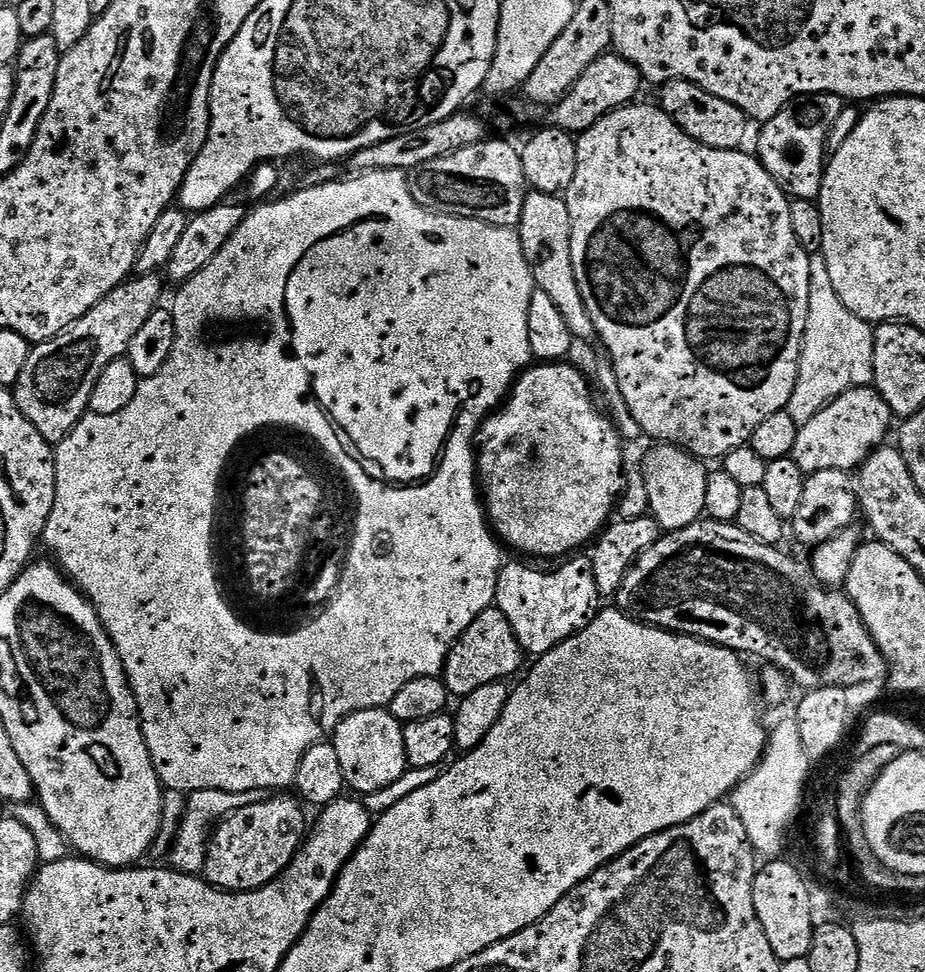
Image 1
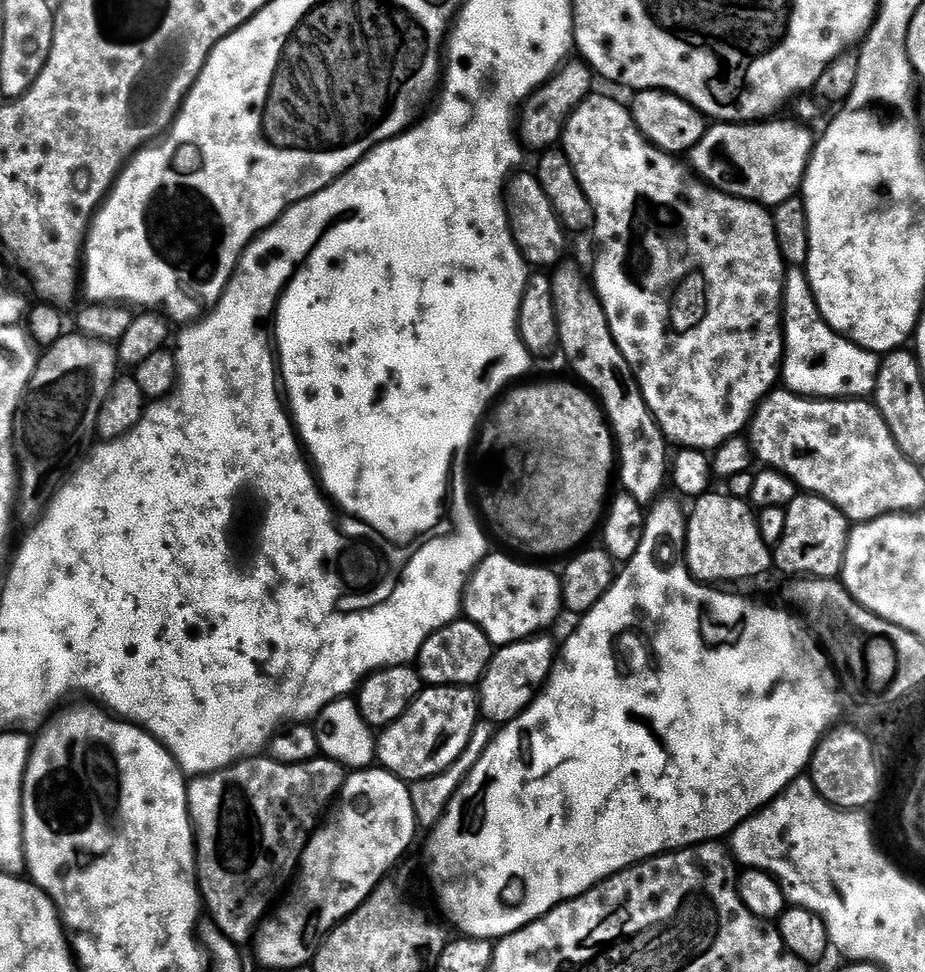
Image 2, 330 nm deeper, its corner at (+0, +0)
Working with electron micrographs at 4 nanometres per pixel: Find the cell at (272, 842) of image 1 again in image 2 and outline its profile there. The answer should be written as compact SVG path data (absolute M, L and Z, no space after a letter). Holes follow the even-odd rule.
M249 758L240 760L231 768L187 781L188 815L192 817L196 838L196 878L200 881L200 899L207 915L208 912L212 915L211 923L226 938L239 946L253 943L270 909L293 883L308 839L333 807L344 788L345 779L344 765L327 758L301 764L283 764L271 758Z

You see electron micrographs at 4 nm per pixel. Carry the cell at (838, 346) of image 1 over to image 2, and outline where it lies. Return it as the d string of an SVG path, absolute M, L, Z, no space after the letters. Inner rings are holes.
M789 267L784 274L784 362L782 365L782 384L789 392L797 392L800 396L811 396L821 400L858 400L868 398L875 393L876 383L878 382L878 370L880 369L881 357L875 352L866 350L862 346L855 344L853 340L848 340L833 328L822 318L818 310L816 300L812 296L812 287L808 281L807 271L803 267Z

